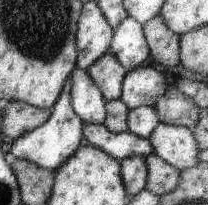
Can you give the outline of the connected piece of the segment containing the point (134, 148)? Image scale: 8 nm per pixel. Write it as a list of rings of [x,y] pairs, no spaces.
[[[84,123],[84,136],[92,143],[92,146],[111,154],[120,163],[127,157],[148,157],[154,153],[154,147],[149,138],[141,138],[132,132],[117,134],[107,128],[106,125]]]

